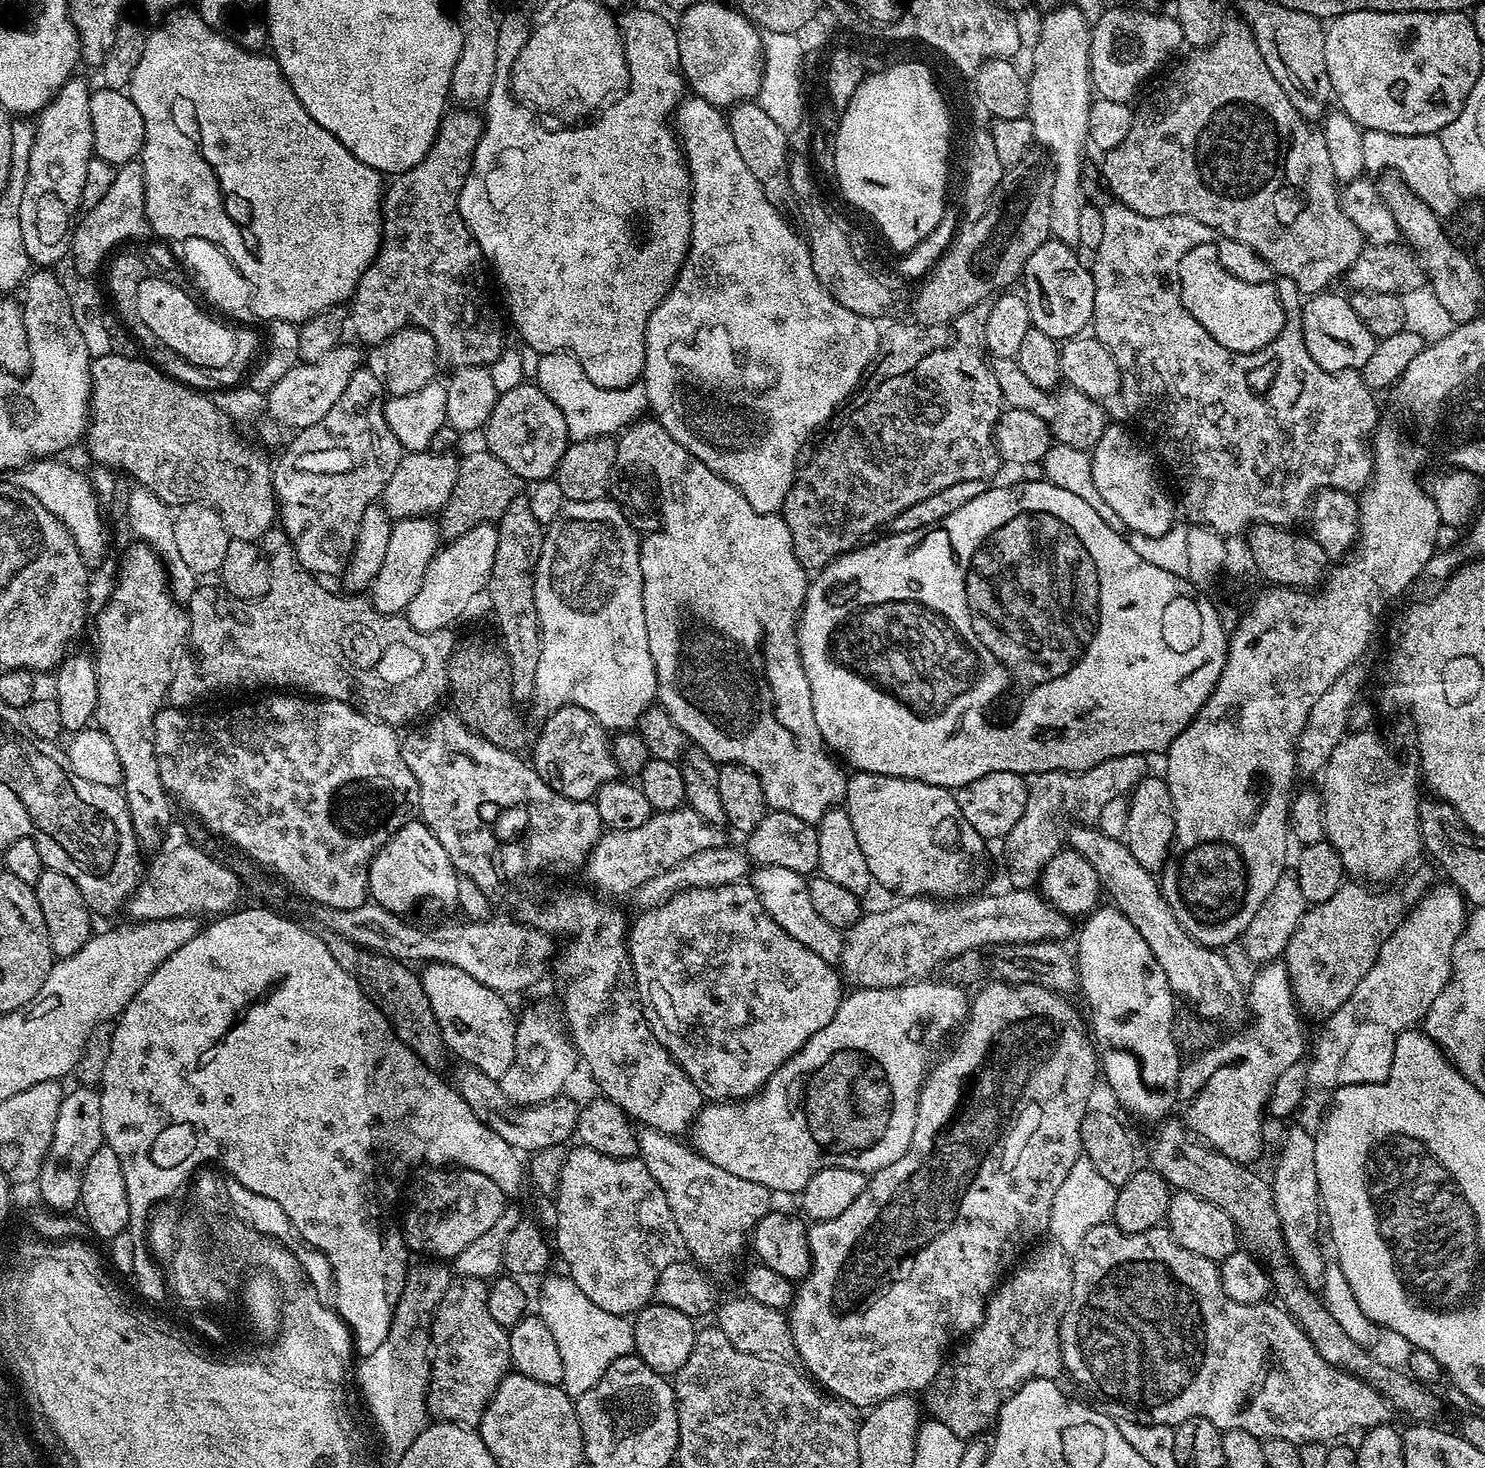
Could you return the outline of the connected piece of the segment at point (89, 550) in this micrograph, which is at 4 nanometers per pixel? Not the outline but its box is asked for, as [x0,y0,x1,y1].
[18,458,108,570]

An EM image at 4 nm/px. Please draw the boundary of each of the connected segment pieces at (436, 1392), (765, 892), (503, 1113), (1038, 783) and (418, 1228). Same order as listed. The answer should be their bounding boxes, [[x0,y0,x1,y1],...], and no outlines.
[[428,1276,512,1426],[750,866,844,965],[451,1063,578,1154],[1003,771,1080,889],[402,1166,506,1258]]

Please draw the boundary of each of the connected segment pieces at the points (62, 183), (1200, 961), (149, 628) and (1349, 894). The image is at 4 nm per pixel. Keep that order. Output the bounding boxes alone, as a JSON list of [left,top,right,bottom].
[[18,76,94,268],[1067,826,1237,1008],[94,542,188,854],[1282,872,1429,1022]]

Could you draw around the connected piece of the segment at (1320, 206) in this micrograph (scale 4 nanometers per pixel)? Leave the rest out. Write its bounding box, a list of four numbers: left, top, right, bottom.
[1103,34,1366,294]

